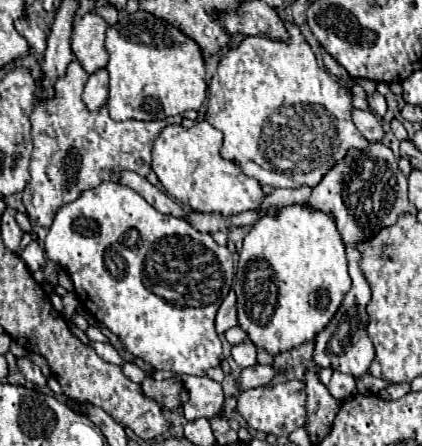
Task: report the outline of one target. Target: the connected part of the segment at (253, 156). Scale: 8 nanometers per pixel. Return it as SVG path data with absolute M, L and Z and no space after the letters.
M283 20L283 26L289 34L287 40L245 36L237 46L223 50L217 72L211 78L205 120L223 132L223 158L239 162L241 170L257 182L275 188L317 186L351 148L365 152L369 150L369 142L353 124L351 90L343 86L339 78L319 68L311 46L295 22Z

